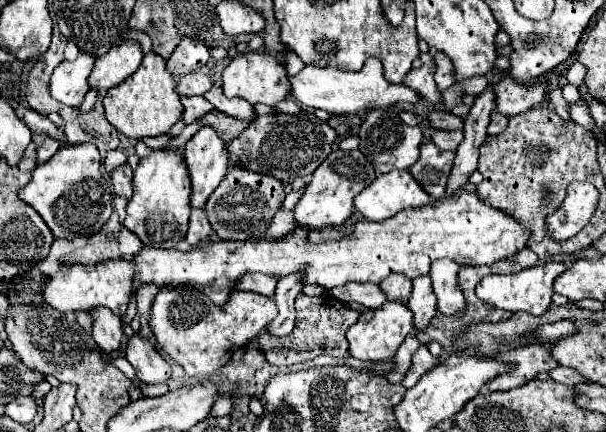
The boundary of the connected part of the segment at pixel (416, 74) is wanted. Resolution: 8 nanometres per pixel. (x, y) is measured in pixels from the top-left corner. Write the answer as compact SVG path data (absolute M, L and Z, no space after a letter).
M420 54L420 68L412 68L406 76L404 76L404 84L418 90L418 94L422 94L422 98L430 104L440 104L440 90L434 82L434 72L436 72L436 62L432 54Z

